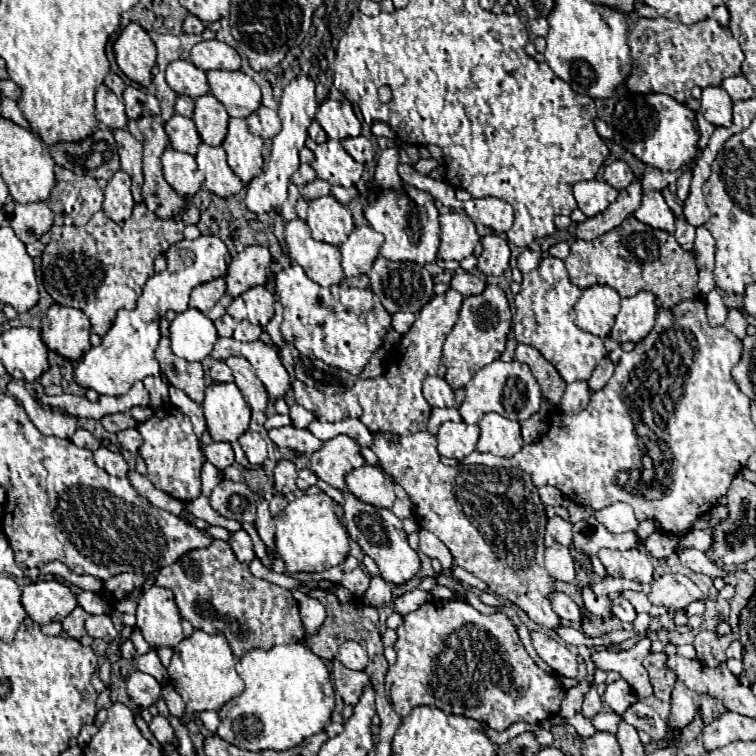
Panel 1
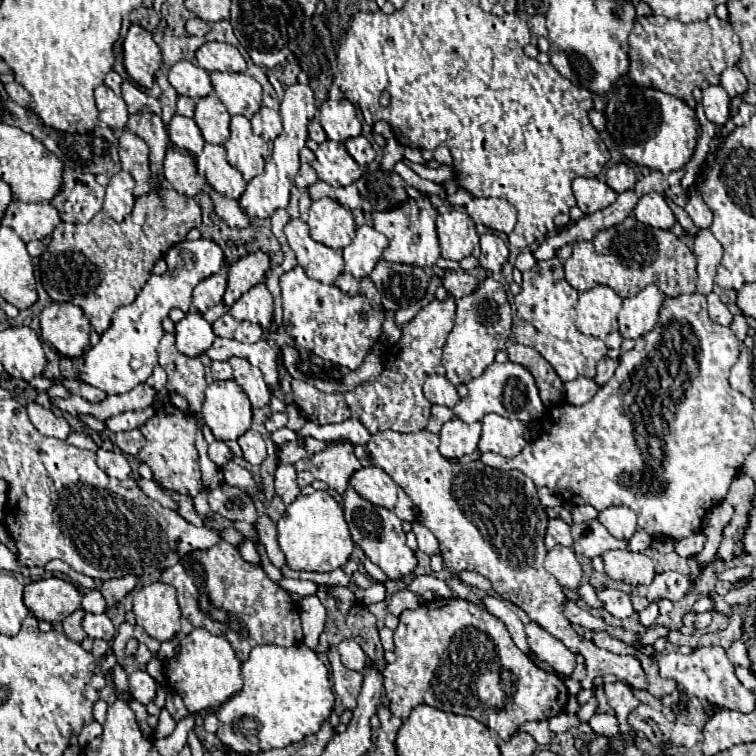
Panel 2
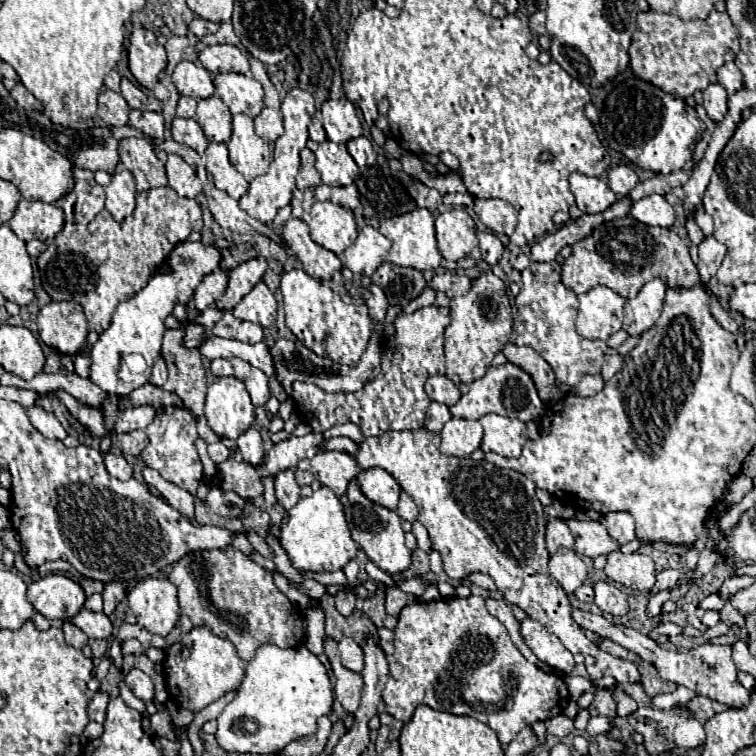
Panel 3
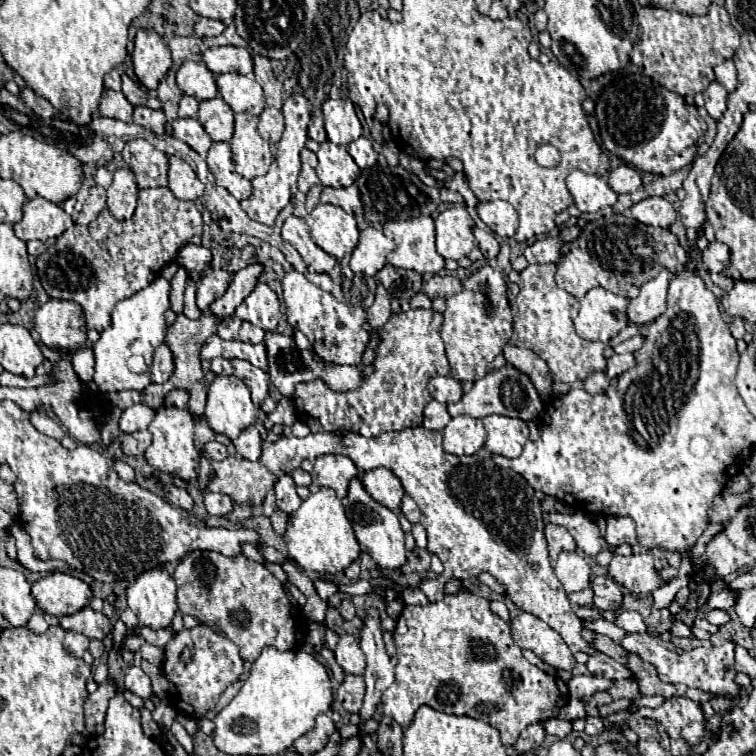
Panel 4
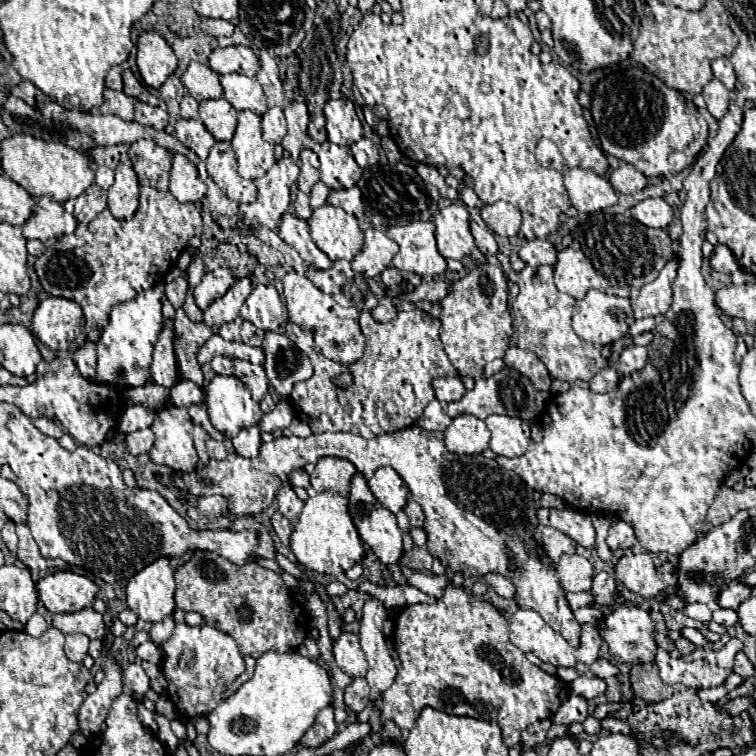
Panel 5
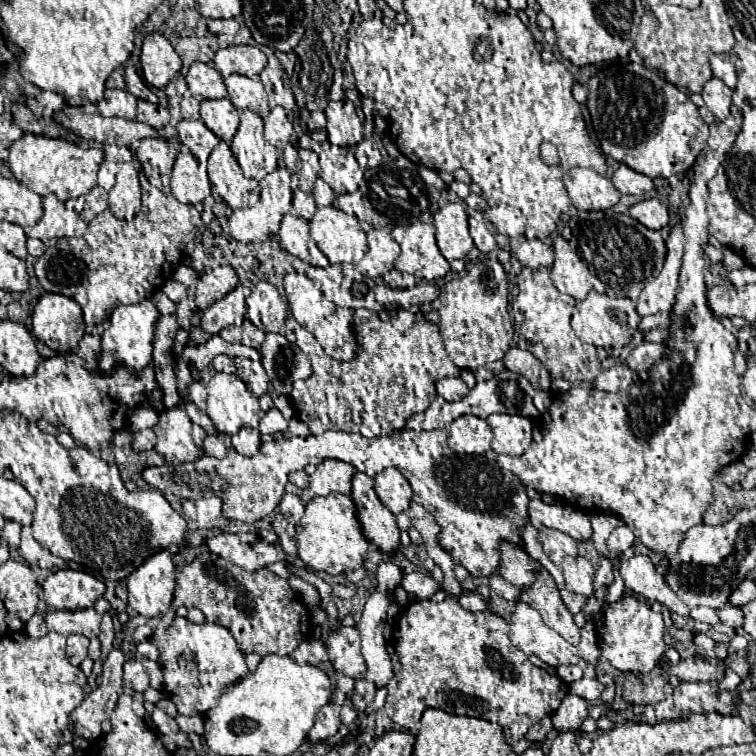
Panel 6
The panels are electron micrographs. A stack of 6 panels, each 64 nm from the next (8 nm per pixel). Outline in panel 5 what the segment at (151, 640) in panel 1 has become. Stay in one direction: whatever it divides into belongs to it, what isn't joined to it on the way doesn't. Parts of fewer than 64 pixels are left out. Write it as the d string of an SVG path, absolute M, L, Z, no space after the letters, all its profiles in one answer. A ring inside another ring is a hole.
M160 558L156 562L152 562L150 566L146 566L142 572L138 572L136 576L132 576L128 580L126 586L126 598L128 598L128 608L132 612L138 612L138 618L142 618L144 622L160 622L166 616L170 616L174 612L175 600L174 593L176 590L176 582L174 582L174 570L168 562L168 558Z

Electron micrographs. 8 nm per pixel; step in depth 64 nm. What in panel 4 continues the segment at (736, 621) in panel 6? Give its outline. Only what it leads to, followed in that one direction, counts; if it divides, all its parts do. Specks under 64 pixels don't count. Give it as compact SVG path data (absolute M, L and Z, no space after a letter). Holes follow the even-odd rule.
M706 608L704 618L706 618L710 624L714 624L714 626L724 626L724 624L730 622L730 616L728 616L724 610L708 610L708 608Z

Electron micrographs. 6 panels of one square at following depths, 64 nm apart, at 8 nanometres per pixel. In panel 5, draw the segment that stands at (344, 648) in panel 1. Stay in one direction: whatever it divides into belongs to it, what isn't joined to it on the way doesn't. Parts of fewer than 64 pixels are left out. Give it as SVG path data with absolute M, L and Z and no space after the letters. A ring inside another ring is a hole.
M350 632L340 634L340 638L334 642L334 658L336 658L336 664L352 678L364 676L364 672L368 670L368 664L356 634L350 634Z

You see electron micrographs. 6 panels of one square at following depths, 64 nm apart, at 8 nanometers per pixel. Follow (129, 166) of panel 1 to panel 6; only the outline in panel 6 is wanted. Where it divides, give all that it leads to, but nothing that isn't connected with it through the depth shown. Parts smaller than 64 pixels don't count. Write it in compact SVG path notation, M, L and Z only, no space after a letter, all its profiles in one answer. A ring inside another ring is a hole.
M144 138L140 140L138 148L134 150L136 160L140 162L140 168L148 182L156 188L160 188L164 194L170 194L170 174L176 154L182 150L178 142L172 140L160 140L160 138Z

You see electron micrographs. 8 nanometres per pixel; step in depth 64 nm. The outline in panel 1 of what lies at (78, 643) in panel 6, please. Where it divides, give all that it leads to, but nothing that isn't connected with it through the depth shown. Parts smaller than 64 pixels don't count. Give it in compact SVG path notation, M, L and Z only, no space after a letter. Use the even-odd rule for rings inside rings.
M77 606L71 613L70 616L64 618L62 626L64 626L64 632L76 640L80 640L82 636L86 635L85 621L89 614L82 608Z

